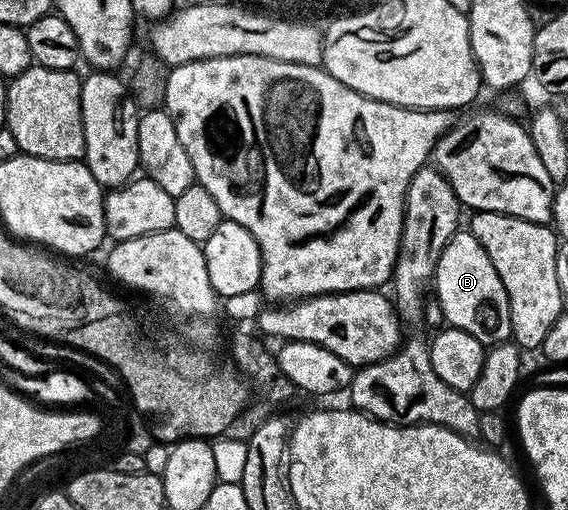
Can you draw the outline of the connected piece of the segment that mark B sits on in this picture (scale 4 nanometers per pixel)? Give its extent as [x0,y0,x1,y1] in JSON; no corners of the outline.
[435,229,512,345]

